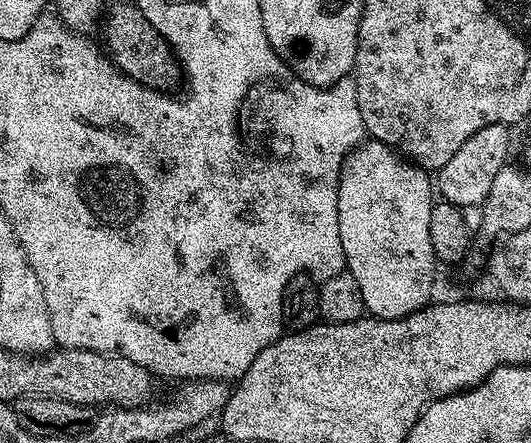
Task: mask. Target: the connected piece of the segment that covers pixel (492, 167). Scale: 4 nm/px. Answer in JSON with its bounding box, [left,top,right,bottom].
[434,124,512,208]

